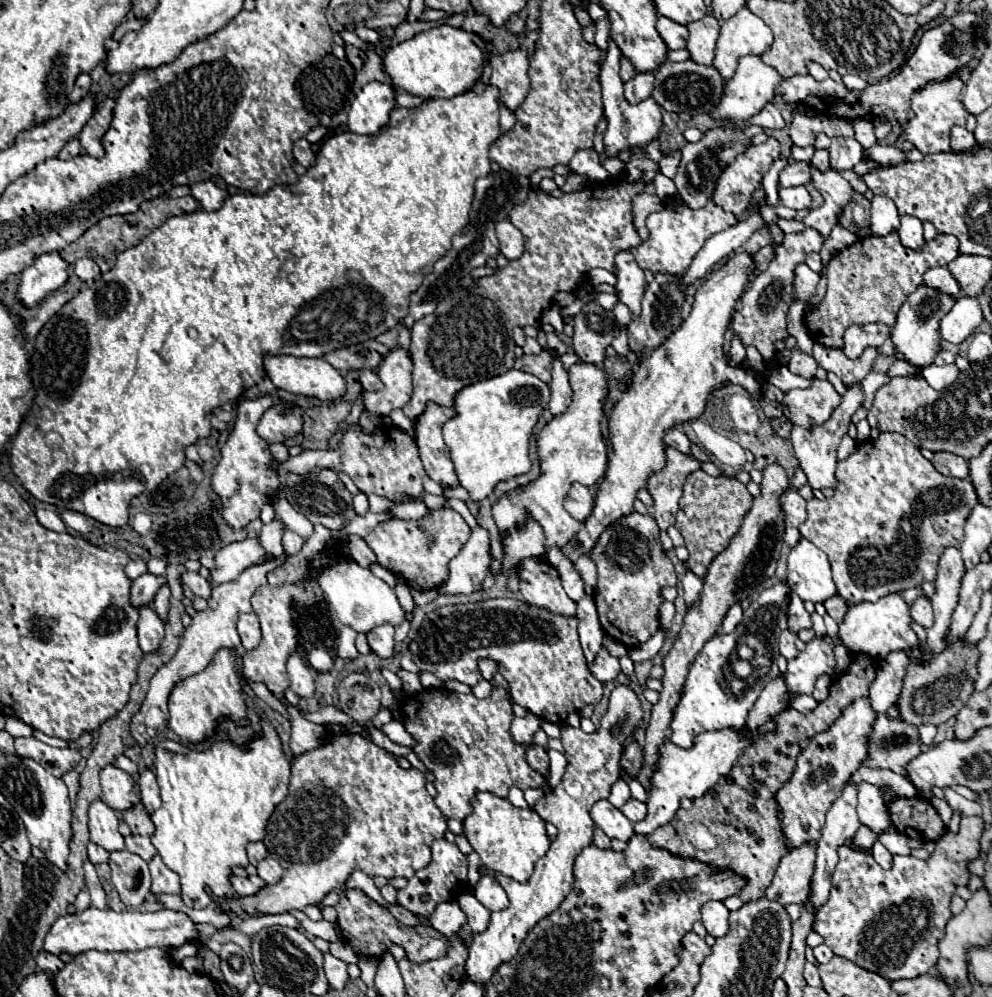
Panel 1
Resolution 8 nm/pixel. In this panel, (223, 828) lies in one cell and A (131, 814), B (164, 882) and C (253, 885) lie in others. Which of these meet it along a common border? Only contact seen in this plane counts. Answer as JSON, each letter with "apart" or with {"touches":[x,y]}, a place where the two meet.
{"A":{"touches":[153,824]},"B":{"touches":[171,870]},"C":{"touches":[231,884]}}

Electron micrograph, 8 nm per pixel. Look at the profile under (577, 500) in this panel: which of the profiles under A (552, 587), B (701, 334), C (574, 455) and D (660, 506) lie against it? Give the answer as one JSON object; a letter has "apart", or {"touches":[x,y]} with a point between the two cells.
{"A":"apart","B":{"touches":[593,508]},"C":{"touches":[567,494]},"D":"apart"}

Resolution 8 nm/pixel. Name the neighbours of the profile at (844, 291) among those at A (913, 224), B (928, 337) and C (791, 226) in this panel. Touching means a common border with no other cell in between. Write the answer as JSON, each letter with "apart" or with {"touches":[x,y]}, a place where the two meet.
{"A":{"touches":[908,246]},"B":{"touches":[903,303]},"C":"apart"}

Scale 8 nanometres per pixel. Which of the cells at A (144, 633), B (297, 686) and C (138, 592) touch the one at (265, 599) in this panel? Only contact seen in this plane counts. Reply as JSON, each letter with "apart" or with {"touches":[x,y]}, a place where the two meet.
{"A":"apart","B":{"touches":[286,670]},"C":"apart"}

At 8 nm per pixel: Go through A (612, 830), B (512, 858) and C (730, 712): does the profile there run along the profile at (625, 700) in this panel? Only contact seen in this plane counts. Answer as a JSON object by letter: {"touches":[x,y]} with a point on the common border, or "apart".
{"A":{"touches":[591,807]},"B":{"touches":[533,869]},"C":"apart"}

